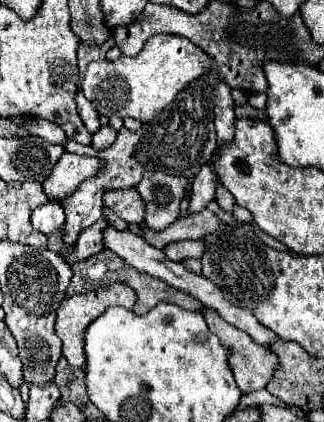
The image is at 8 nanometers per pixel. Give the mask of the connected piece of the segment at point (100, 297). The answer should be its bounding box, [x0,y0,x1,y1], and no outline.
[55,284,137,368]

